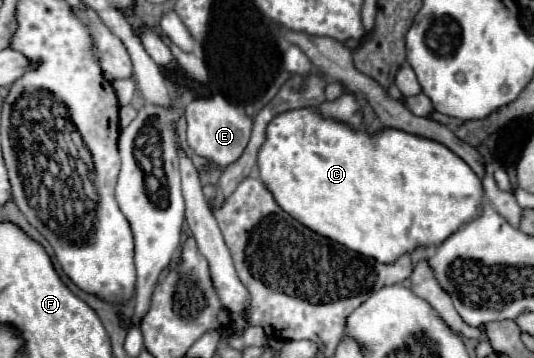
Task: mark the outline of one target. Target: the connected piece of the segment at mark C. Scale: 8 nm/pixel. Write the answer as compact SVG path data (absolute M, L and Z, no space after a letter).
M295 109L275 117L267 127L267 139L259 151L257 167L261 181L291 217L311 231L379 263L395 263L417 247L441 245L463 223L479 217L485 195L475 171L445 145L411 137L397 129L381 129L373 135L353 131L347 125L319 117L315 109Z

